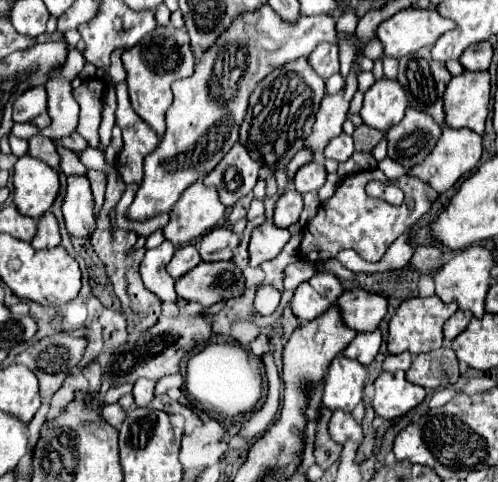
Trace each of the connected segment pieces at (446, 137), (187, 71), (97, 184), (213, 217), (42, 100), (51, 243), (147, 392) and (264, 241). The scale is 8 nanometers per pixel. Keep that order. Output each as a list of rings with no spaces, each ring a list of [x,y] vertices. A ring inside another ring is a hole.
[[[444,128],[442,130],[442,136],[436,144],[436,148],[426,156],[426,160],[420,164],[420,166],[414,166],[408,170],[408,174],[420,178],[422,182],[430,184],[436,192],[444,192],[448,188],[452,188],[460,176],[464,176],[466,172],[474,170],[476,164],[480,162],[480,154],[482,154],[482,148],[480,148],[480,134],[472,132],[472,130],[454,130],[454,128]]]
[[[158,26],[154,30],[156,34],[144,38],[140,44],[124,50],[122,54],[122,62],[124,68],[128,72],[126,82],[128,82],[128,92],[130,92],[130,102],[136,110],[136,114],[150,124],[150,128],[158,134],[158,138],[164,136],[166,124],[164,124],[164,116],[168,106],[172,104],[172,84],[176,80],[188,78],[194,72],[194,56],[190,50],[190,40],[188,40],[188,32],[176,30],[174,26]]]
[[[88,170],[86,172],[90,184],[92,184],[92,194],[94,194],[94,212],[98,216],[102,204],[104,204],[104,192],[106,192],[106,174],[98,170]]]
[[[202,182],[180,194],[180,200],[172,206],[170,222],[164,228],[164,236],[178,246],[192,242],[212,230],[226,214],[226,206],[220,204],[216,188],[208,188]]]
[[[36,86],[26,90],[14,104],[14,122],[30,122],[38,114],[46,112],[46,88]]]
[[[46,212],[44,216],[38,218],[38,230],[36,230],[36,236],[32,238],[32,246],[36,250],[42,250],[42,248],[54,248],[58,244],[60,244],[58,222],[52,212]]]
[[[141,378],[136,381],[132,390],[132,395],[137,407],[147,407],[152,401],[156,383],[157,382],[145,378]]]
[[[264,222],[254,228],[250,238],[250,266],[260,266],[266,260],[272,260],[280,254],[284,244],[290,240],[290,232],[286,228],[278,228],[272,222]]]

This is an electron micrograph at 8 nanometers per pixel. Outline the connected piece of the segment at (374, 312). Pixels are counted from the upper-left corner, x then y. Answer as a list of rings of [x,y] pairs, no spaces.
[[[346,290],[338,298],[344,324],[356,332],[372,332],[388,312],[388,300],[366,290]]]

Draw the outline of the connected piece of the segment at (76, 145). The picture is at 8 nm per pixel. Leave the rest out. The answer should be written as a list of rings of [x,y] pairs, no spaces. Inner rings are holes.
[[[80,134],[68,136],[68,138],[64,138],[64,140],[54,140],[54,144],[62,144],[62,146],[70,148],[70,150],[72,150],[72,152],[76,152],[76,154],[80,154],[82,150],[86,150],[86,148],[88,148],[88,142],[86,142]]]

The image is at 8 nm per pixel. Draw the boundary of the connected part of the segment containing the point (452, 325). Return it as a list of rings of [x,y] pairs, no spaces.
[[[458,310],[458,312],[444,324],[444,338],[446,338],[446,340],[454,340],[458,334],[462,334],[462,332],[468,328],[470,318],[472,318],[472,312],[468,312],[468,310]]]

